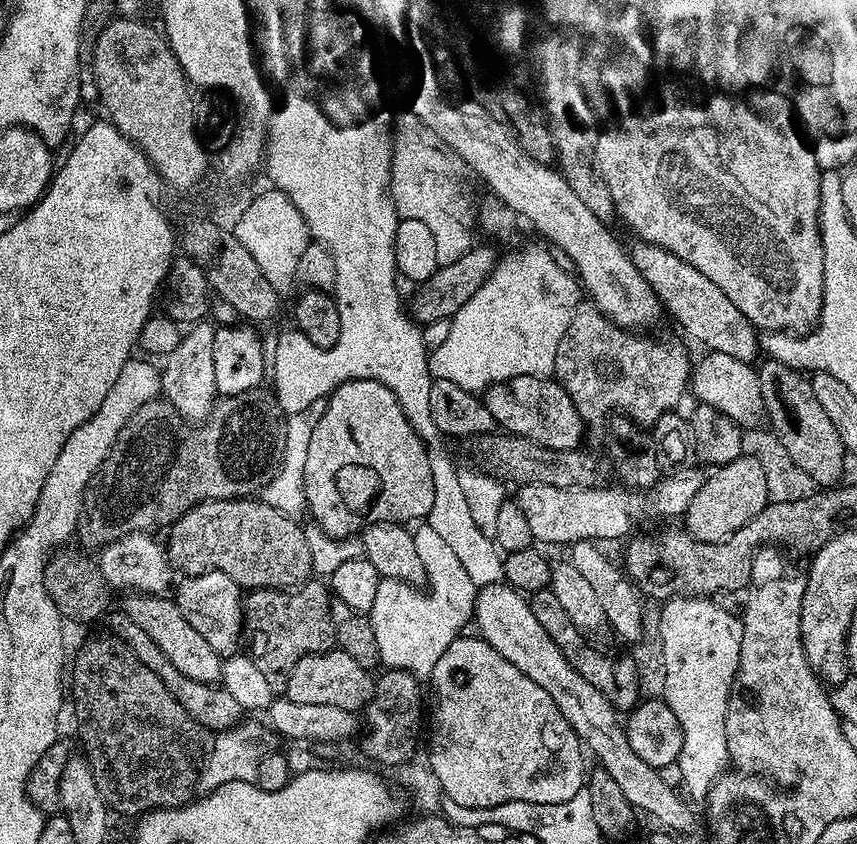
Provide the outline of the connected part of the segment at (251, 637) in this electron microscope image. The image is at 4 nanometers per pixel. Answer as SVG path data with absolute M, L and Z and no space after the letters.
M309 578L299 588L254 588L243 597L246 652L274 694L287 693L290 674L302 658L333 651L334 622L330 622L333 597L323 579Z

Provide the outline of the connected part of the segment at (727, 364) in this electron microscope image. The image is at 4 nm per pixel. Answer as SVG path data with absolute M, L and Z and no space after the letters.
M709 351L700 361L695 361L690 372L690 392L699 403L714 406L726 414L741 429L756 428L769 419L766 402L762 398L760 373L751 363L739 361L729 354Z

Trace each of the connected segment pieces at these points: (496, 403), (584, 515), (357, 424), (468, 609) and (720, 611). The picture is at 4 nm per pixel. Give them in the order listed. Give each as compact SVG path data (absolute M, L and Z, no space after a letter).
M515 376L490 385L482 393L483 402L495 423L505 433L521 436L550 446L550 450L570 450L581 447L580 439L584 436L586 425L578 414L570 394L555 378L546 376Z
M691 468L669 473L661 477L647 495L623 486L558 487L532 483L519 487L516 501L528 520L533 539L539 543L573 544L579 540L605 542L624 535L627 537L631 533L632 522L648 508L646 497L658 515L681 517L704 481L703 474L696 471Z
M348 380L337 388L333 388L327 397L327 401L328 405L322 414L322 418L318 418L318 426L314 426L314 434L310 438L310 450L306 453L304 503L309 513L311 511L316 512L317 521L315 520L315 523L335 538L348 538L353 534L359 533L361 529L369 524L409 522L408 520L423 521L429 515L431 507L434 506L434 479L430 470L427 450L424 448L424 441L420 439L418 433L410 426L410 422L398 402L398 398L394 398L392 391L386 386L382 386L382 382Z
M428 522L421 523L417 528L420 529L415 529L414 546L417 547L418 556L422 566L425 567L428 592L420 592L424 590L402 581L381 579L370 616L380 616L378 610L414 610L414 634L406 636L398 634L388 636L394 640L382 640L386 638L386 634L382 632L386 630L382 630L380 624L374 626L378 628L378 632L374 632L374 638L380 638L378 641L380 664L388 670L397 668L403 671L412 668L416 672L430 673L433 669L432 664L436 664L437 656L446 652L446 646L450 646L450 642L454 642L473 619L478 587L470 580L453 548L437 530L434 530Z
M669 597L661 605L658 634L662 652L662 698L667 702L682 726L682 749L677 760L682 771L683 785L694 797L707 799L713 784L729 767L729 748L726 742L725 716L731 701L730 685L736 682L742 650L743 619L716 604L711 597Z

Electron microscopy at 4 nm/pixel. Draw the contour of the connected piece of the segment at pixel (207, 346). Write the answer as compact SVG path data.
M208 322L191 325L181 337L178 346L170 354L165 355L165 364L162 364L161 393L186 422L207 420L212 412L212 405L218 399L213 359L214 331L215 327Z

